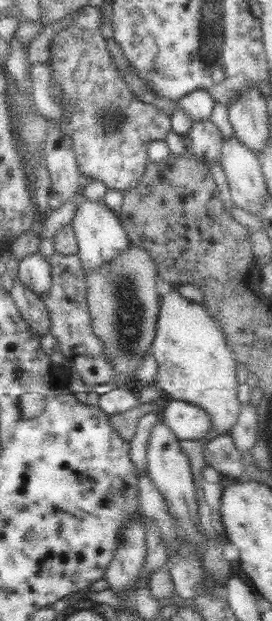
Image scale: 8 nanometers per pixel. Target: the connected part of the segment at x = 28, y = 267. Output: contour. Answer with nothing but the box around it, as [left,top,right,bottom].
[20,252,54,297]

